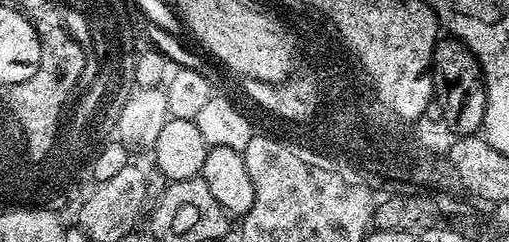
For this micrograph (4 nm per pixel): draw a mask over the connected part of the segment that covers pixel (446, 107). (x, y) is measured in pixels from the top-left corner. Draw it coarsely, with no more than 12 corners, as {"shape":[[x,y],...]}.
{"shape":[[456,39],[433,48],[433,95],[457,137],[485,124],[485,79]]}

